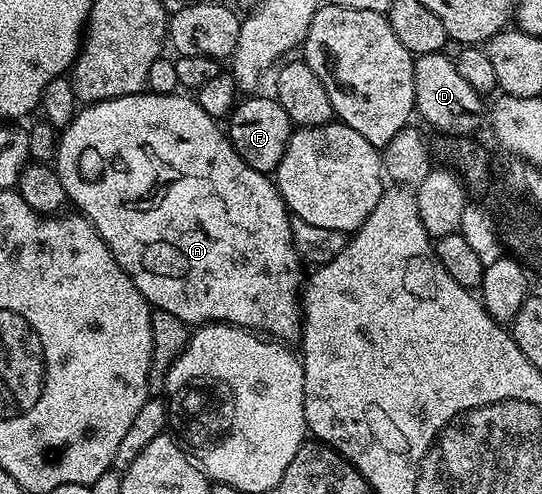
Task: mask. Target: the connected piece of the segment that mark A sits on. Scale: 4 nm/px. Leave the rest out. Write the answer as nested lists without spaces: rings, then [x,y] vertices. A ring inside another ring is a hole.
[[[145,91],[122,95],[118,99],[93,101],[85,104],[77,112],[75,119],[59,134],[54,168],[62,179],[62,187],[69,202],[91,221],[98,235],[102,235],[116,262],[123,267],[126,275],[130,275],[134,287],[138,287],[138,291],[148,300],[153,310],[170,311],[170,315],[178,315],[178,319],[182,319],[189,327],[209,323],[239,325],[241,329],[251,329],[281,343],[292,343],[302,333],[302,262],[292,242],[293,218],[289,214],[288,204],[276,189],[275,180],[269,174],[254,171],[254,167],[250,167],[250,163],[246,163],[242,155],[234,151],[227,132],[216,125],[219,125],[217,118],[206,115],[206,111],[202,111],[196,100],[179,92]]]

